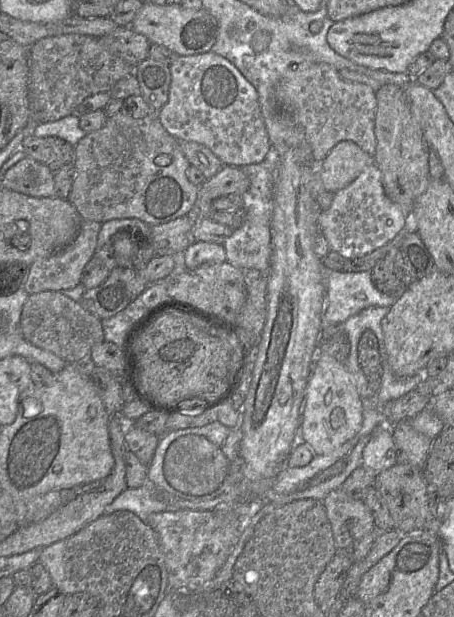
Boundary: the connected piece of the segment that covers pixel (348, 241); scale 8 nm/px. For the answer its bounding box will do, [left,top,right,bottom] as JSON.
[318,162,407,258]

